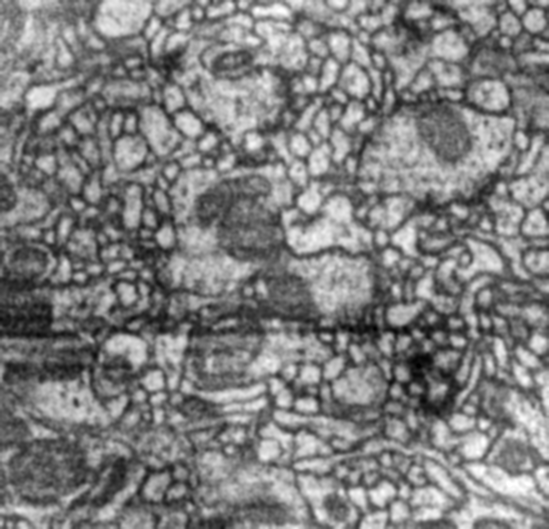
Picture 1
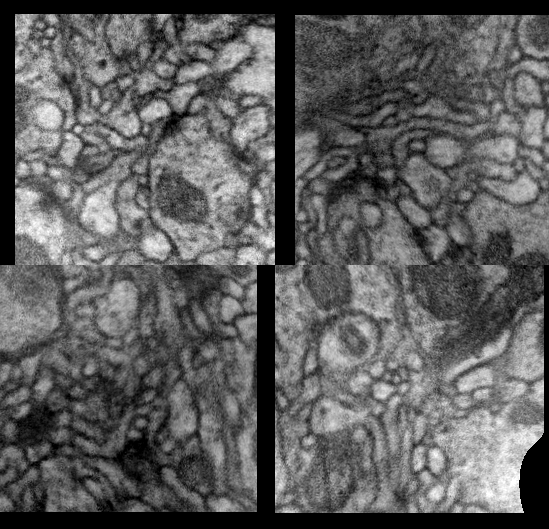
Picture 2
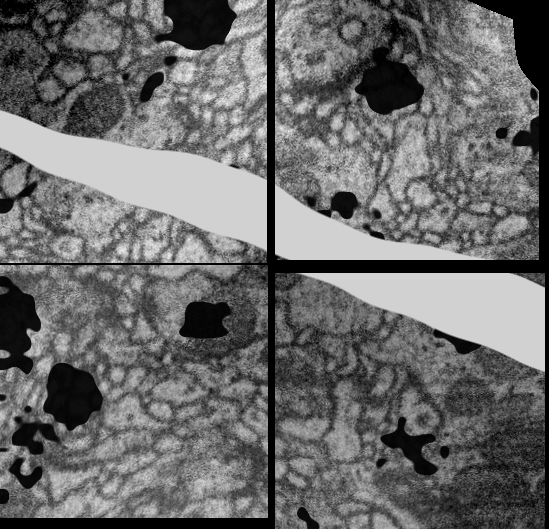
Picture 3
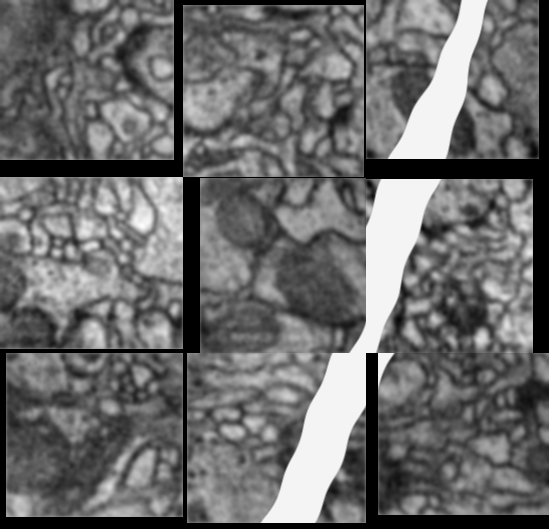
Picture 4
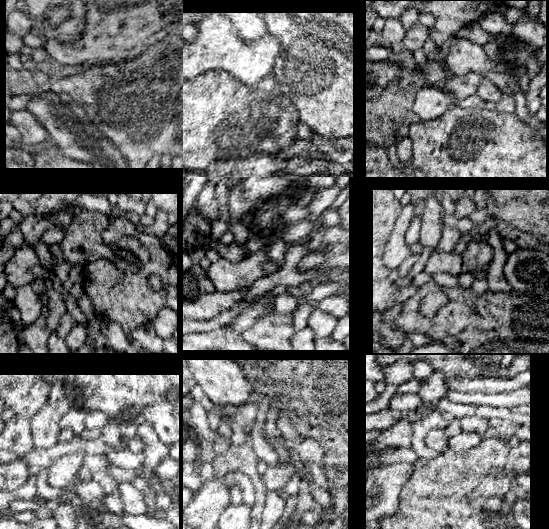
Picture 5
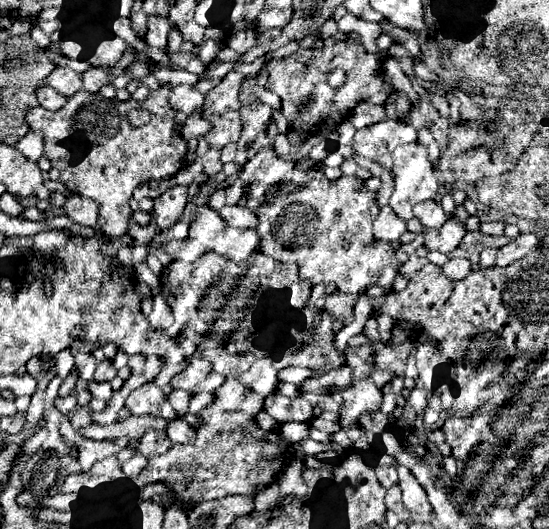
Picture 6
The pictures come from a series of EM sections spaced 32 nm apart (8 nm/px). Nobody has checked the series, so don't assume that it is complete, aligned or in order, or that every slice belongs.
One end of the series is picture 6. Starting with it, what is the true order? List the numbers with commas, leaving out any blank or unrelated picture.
6, 3, 4, 2, 5, 1

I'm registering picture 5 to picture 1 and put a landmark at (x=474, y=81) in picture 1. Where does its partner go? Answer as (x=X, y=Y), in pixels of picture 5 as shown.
(x=444, y=90)

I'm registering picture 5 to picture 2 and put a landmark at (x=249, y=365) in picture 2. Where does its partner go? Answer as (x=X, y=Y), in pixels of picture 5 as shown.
(x=270, y=343)

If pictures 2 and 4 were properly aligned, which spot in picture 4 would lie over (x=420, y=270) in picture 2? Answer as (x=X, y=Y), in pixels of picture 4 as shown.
(x=24, y=431)

